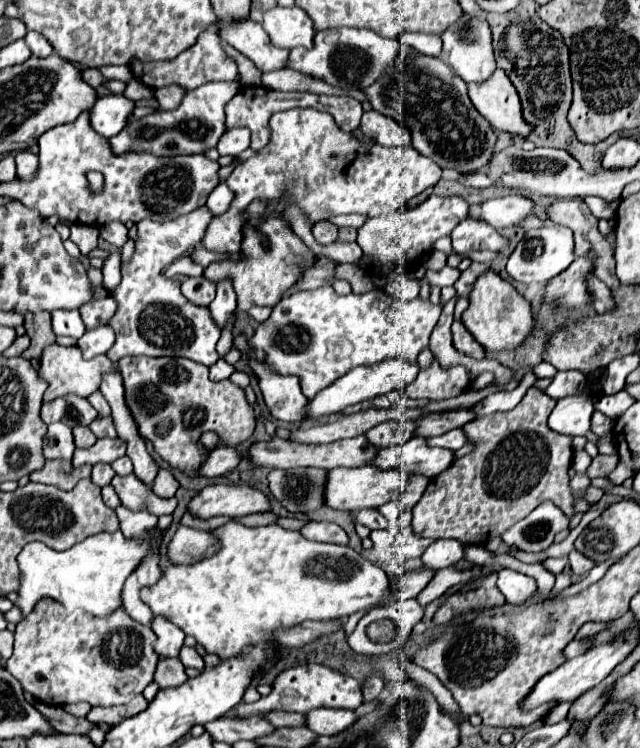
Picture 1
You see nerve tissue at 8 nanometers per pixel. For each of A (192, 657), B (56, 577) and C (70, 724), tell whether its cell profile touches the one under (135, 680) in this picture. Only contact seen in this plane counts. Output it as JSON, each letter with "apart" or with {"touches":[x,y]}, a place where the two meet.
{"A":"apart","B":{"touches":[90,613]},"C":{"touches":[49,704]}}

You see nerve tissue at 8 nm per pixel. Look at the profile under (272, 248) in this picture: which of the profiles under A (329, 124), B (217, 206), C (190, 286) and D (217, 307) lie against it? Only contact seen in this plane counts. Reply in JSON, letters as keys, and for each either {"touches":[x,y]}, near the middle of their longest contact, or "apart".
{"A":{"touches":[259,217]},"B":"apart","C":{"touches":[208,279]},"D":{"touches":[232,287]}}

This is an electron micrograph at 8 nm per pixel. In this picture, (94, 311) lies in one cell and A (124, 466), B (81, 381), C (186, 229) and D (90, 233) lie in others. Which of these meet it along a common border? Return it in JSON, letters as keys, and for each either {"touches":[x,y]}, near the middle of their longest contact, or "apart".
{"A":"apart","B":"apart","C":{"touches":[116,306]},"D":"apart"}

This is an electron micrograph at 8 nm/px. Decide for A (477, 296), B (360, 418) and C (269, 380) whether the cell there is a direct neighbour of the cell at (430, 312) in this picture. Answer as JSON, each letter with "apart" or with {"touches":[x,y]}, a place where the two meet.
{"A":"apart","B":"apart","C":{"touches":[282,374]}}

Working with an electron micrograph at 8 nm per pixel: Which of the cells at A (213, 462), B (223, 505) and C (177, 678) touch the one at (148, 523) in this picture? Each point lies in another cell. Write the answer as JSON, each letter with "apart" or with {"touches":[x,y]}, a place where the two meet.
{"A":"apart","B":"apart","C":"apart"}

